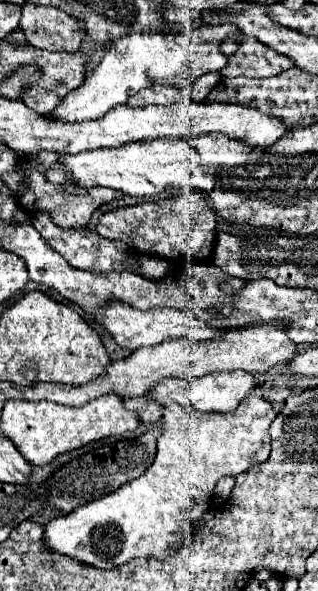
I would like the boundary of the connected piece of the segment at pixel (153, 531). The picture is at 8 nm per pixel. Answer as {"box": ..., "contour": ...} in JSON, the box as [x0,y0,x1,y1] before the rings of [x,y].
{"box":[46,395,276,569],"contour":[[[248,395],[230,413],[204,413],[192,407],[168,403],[162,415],[162,435],[158,439],[158,453],[154,463],[132,483],[112,491],[110,495],[96,499],[84,507],[74,509],[64,517],[52,519],[46,531],[46,545],[52,551],[70,555],[82,563],[90,563],[100,569],[112,569],[128,563],[136,557],[166,559],[184,545],[184,535],[192,533],[192,523],[200,519],[212,503],[212,489],[220,477],[236,477],[254,465],[264,463],[270,457],[270,433],[268,427],[276,417],[276,409],[262,397]]]}

